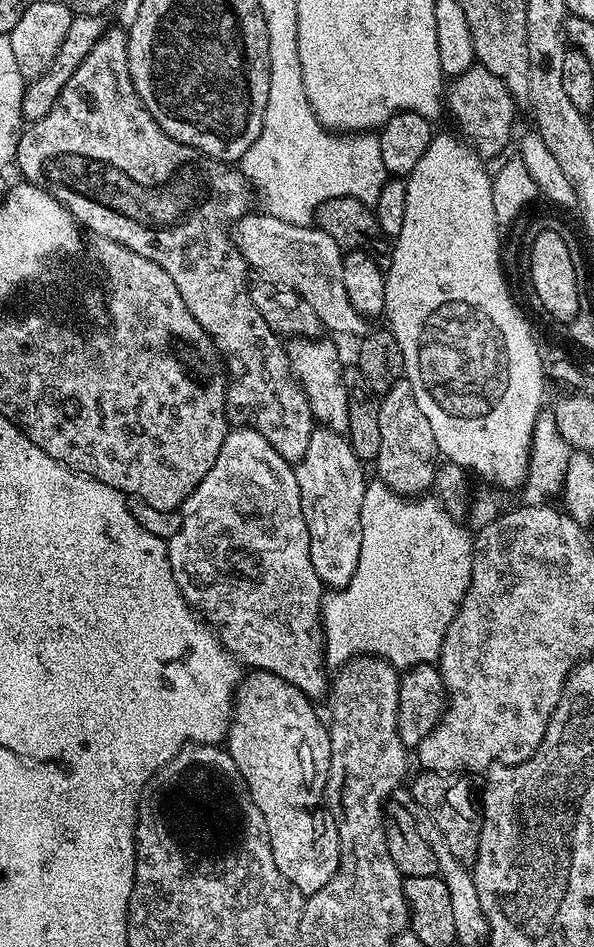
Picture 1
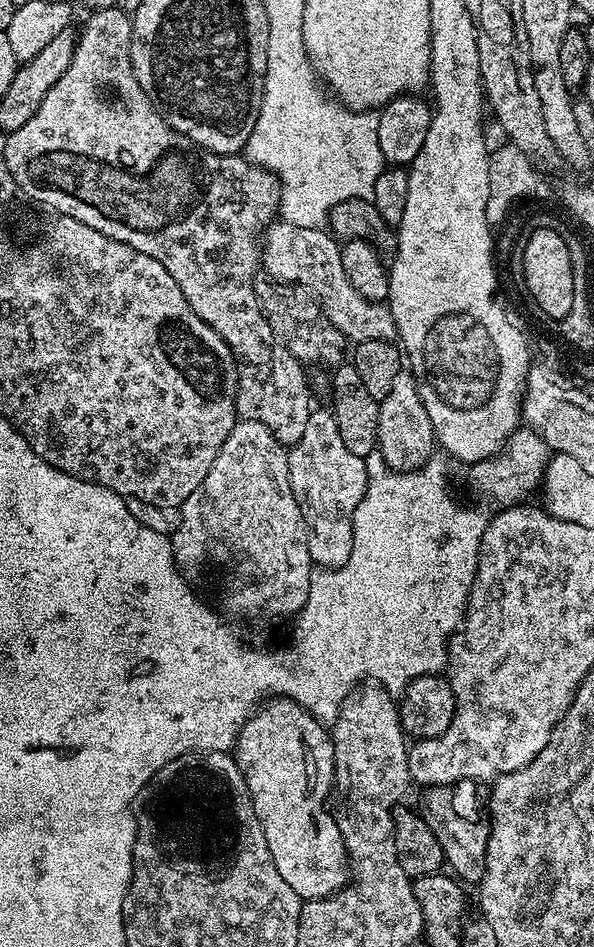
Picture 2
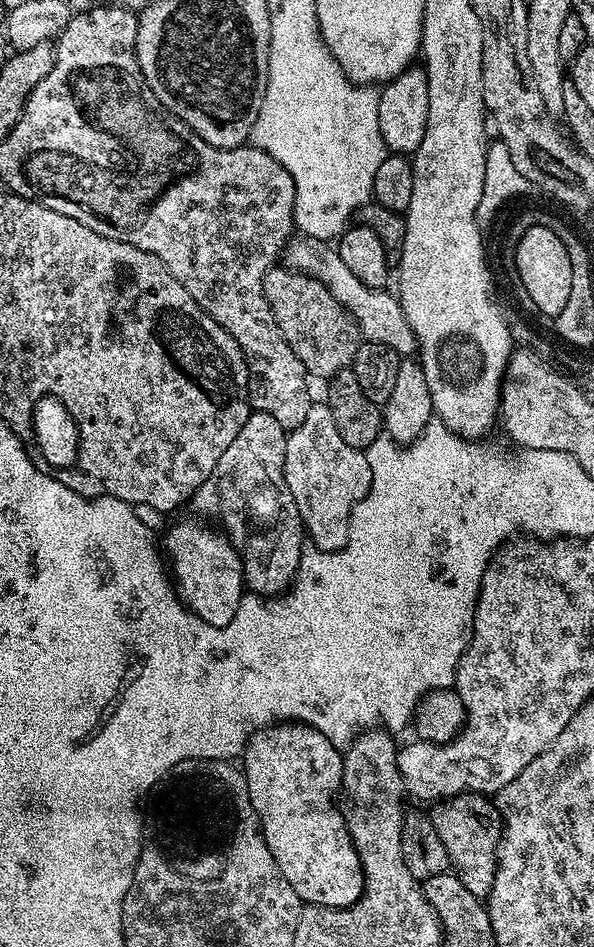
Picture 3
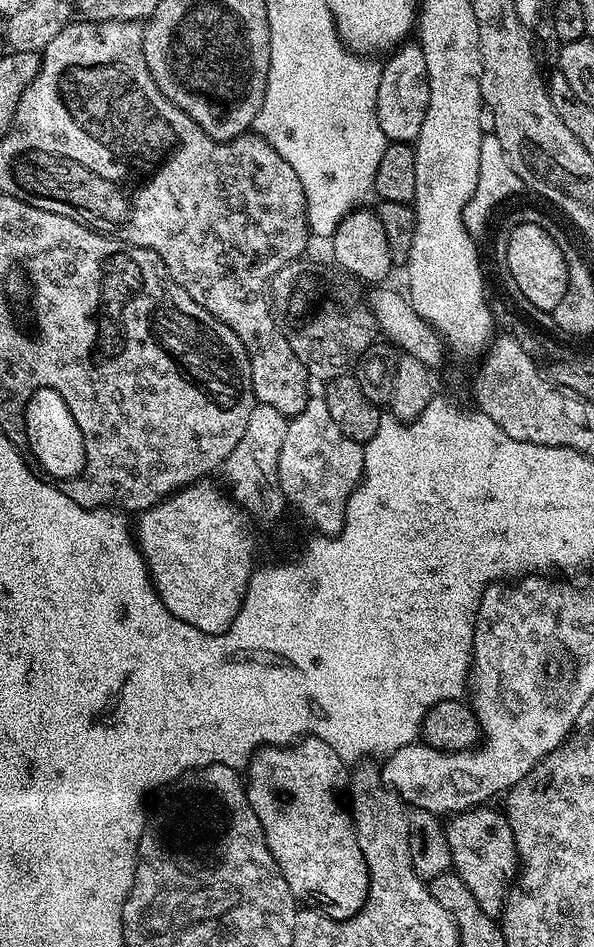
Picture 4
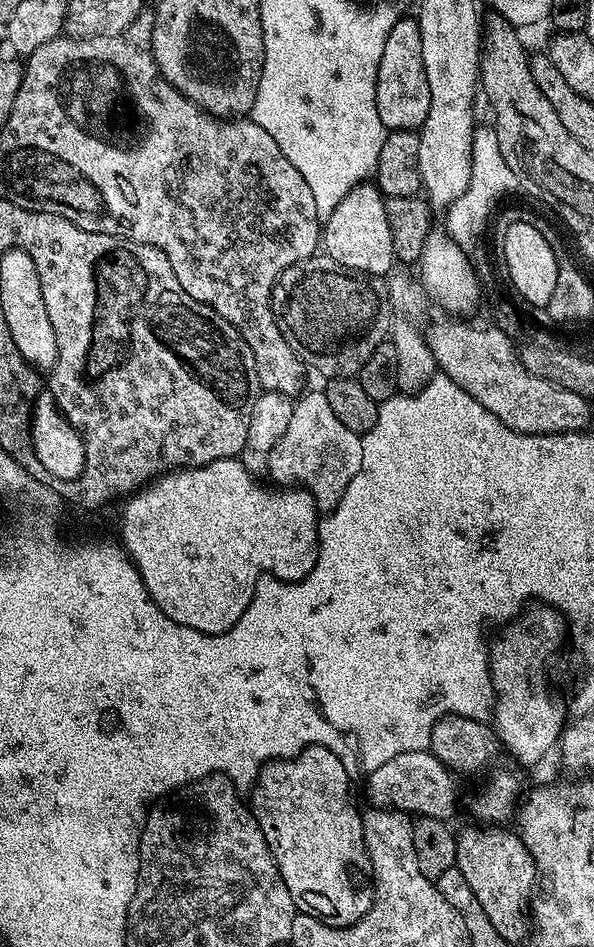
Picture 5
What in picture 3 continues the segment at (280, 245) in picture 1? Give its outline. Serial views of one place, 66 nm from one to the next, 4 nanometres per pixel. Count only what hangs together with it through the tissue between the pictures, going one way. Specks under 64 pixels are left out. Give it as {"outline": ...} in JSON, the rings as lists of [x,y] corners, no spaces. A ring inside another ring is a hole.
{"outline":[[[303,234],[297,235],[288,241],[282,260],[287,267],[322,282],[330,290],[330,294],[334,294],[336,301],[355,318],[365,341],[392,347],[401,358],[411,357],[417,351],[416,335],[414,330],[410,330],[410,322],[406,322],[406,314],[399,299],[393,293],[391,296],[384,288],[371,288],[358,282],[358,278],[354,278],[354,273],[346,267],[346,262],[342,262],[339,251],[331,243]]]}

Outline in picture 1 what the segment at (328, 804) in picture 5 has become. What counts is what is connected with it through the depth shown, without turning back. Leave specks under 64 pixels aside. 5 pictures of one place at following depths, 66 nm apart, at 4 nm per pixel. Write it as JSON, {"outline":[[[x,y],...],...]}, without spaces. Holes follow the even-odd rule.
{"outline":[[[252,670],[241,679],[239,688],[236,689],[236,699],[234,701],[234,711],[232,714],[232,725],[228,728],[226,737],[226,750],[230,754],[230,758],[234,758],[234,766],[238,766],[238,770],[242,774],[242,778],[248,784],[250,794],[254,798],[254,802],[258,806],[258,810],[262,810],[262,818],[266,822],[266,830],[270,834],[270,846],[274,850],[274,863],[278,866],[278,870],[282,870],[282,874],[290,881],[294,887],[305,894],[311,894],[322,890],[322,886],[326,886],[326,882],[330,882],[330,878],[334,878],[334,874],[338,870],[338,862],[340,861],[340,843],[338,842],[338,830],[334,818],[326,810],[322,810],[325,803],[324,787],[328,781],[328,771],[330,770],[330,738],[328,737],[328,724],[320,721],[320,716],[316,713],[317,705],[305,696],[304,691],[295,688],[290,682],[286,682],[281,676],[275,676],[273,672],[265,672],[263,670]]]}

